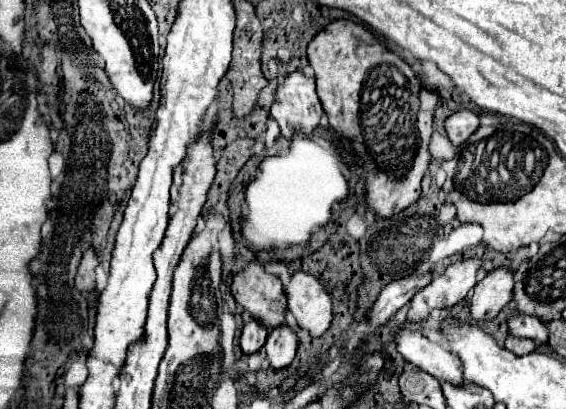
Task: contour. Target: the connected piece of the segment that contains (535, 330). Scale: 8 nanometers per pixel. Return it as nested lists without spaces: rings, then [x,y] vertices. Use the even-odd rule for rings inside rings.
[[[511,315],[507,319],[507,327],[513,337],[529,337],[537,343],[547,343],[545,325],[533,315]]]

